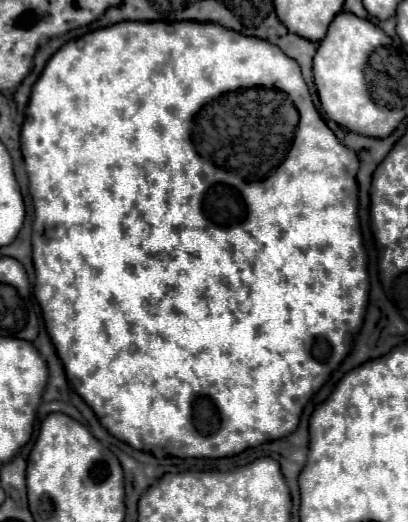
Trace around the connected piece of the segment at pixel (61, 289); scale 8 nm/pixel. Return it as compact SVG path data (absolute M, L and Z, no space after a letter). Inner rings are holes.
M118 22L66 42L48 60L42 76L32 86L20 142L36 210L32 232L32 262L36 268L34 294L70 386L94 410L100 424L118 440L144 452L148 452L146 432L166 430L166 434L154 434L150 454L156 458L160 458L158 454L162 454L162 458L236 456L294 432L304 404L348 354L348 342L354 336L350 326L356 320L356 332L360 330L368 304L366 254L360 244L360 228L356 228L358 156L338 142L314 108L296 60L266 40L250 38L212 22ZM284 92L298 110L297 126L296 108L288 104ZM156 438L162 438L162 450L158 450Z

